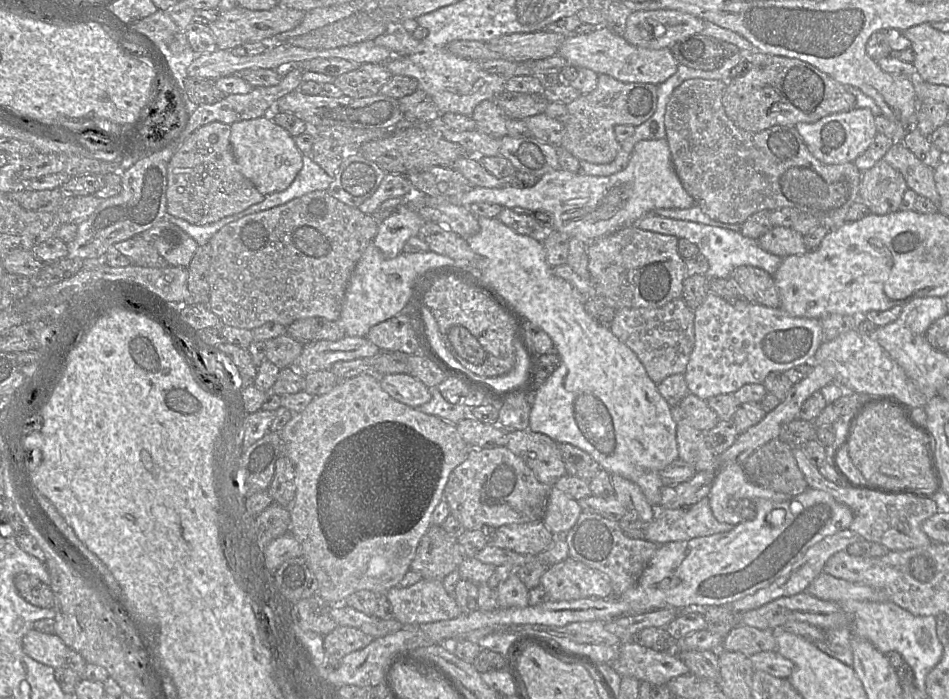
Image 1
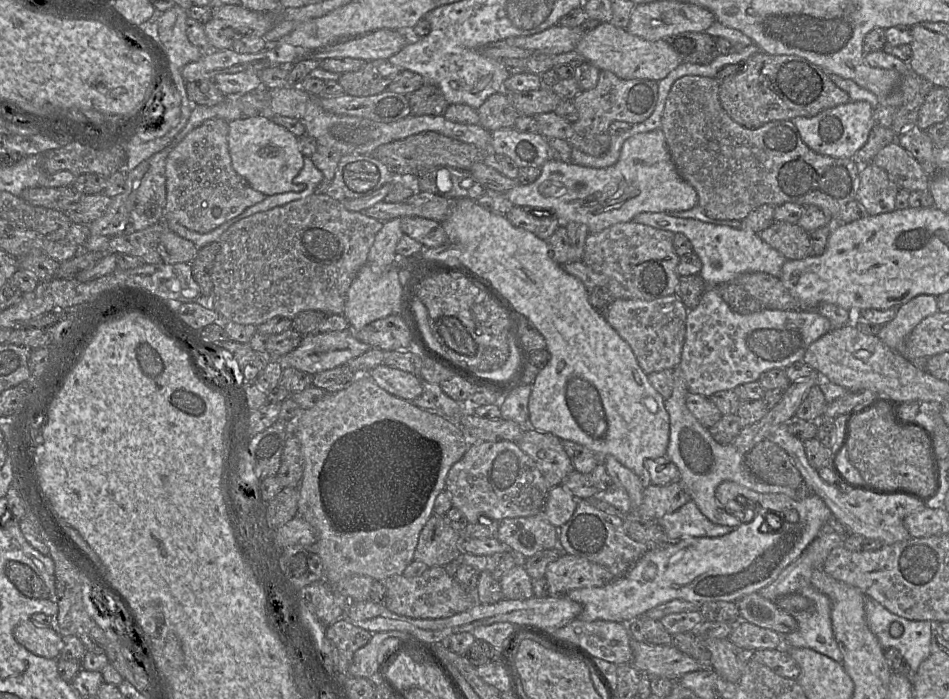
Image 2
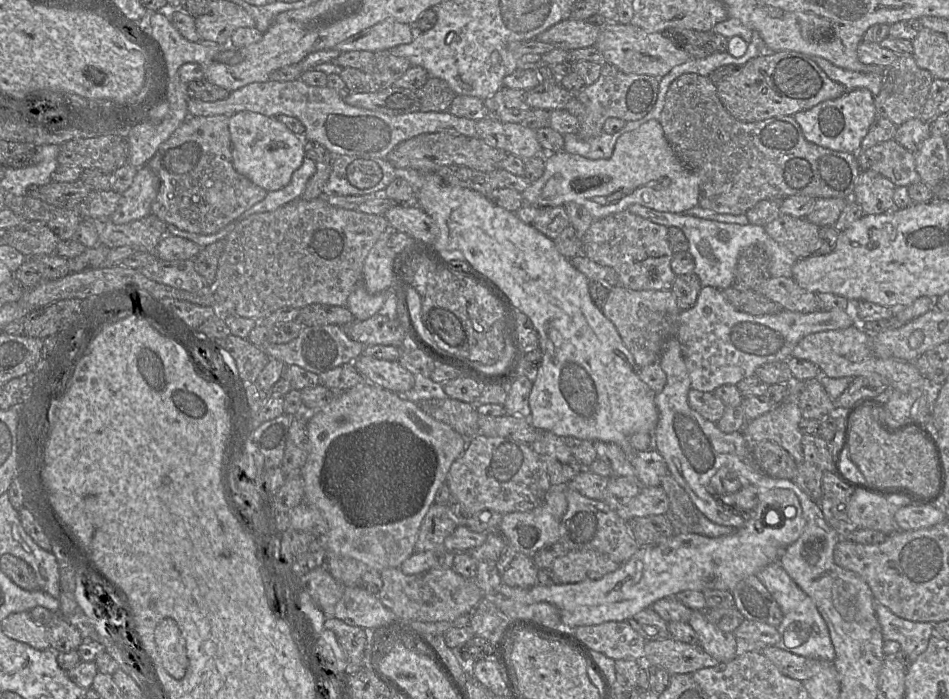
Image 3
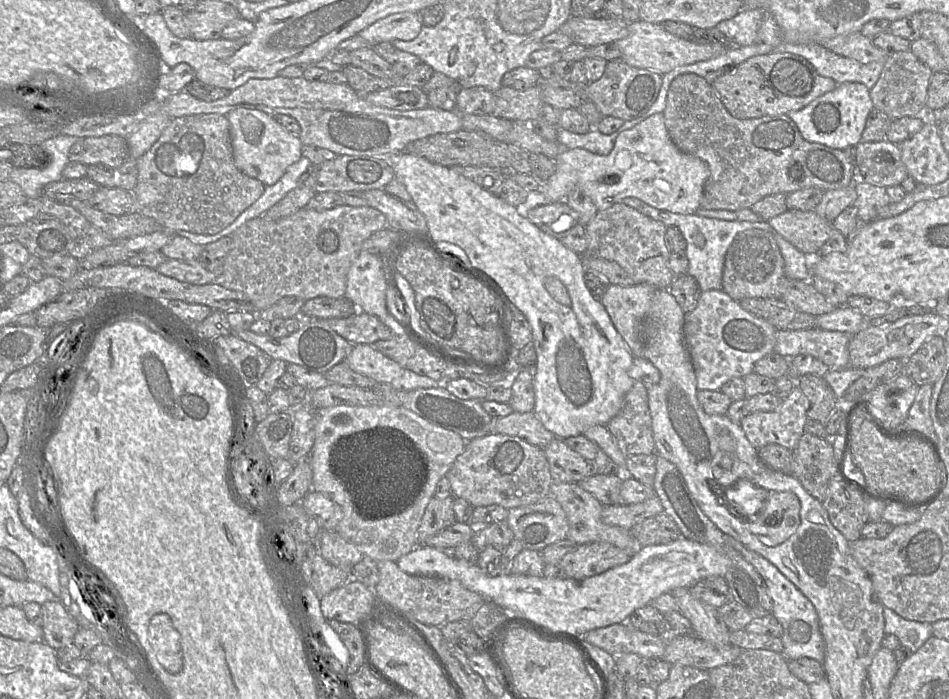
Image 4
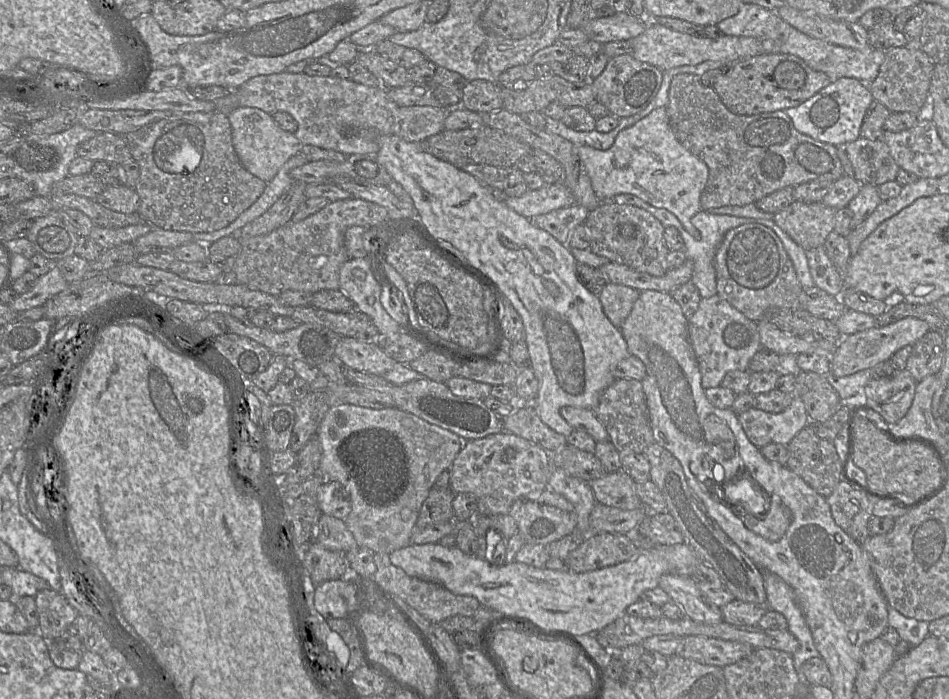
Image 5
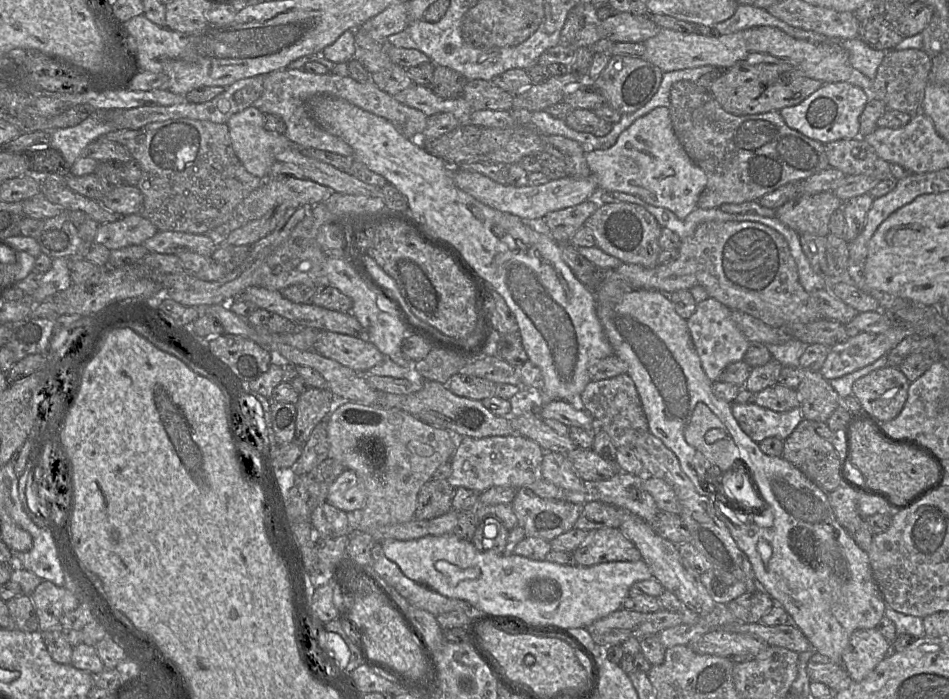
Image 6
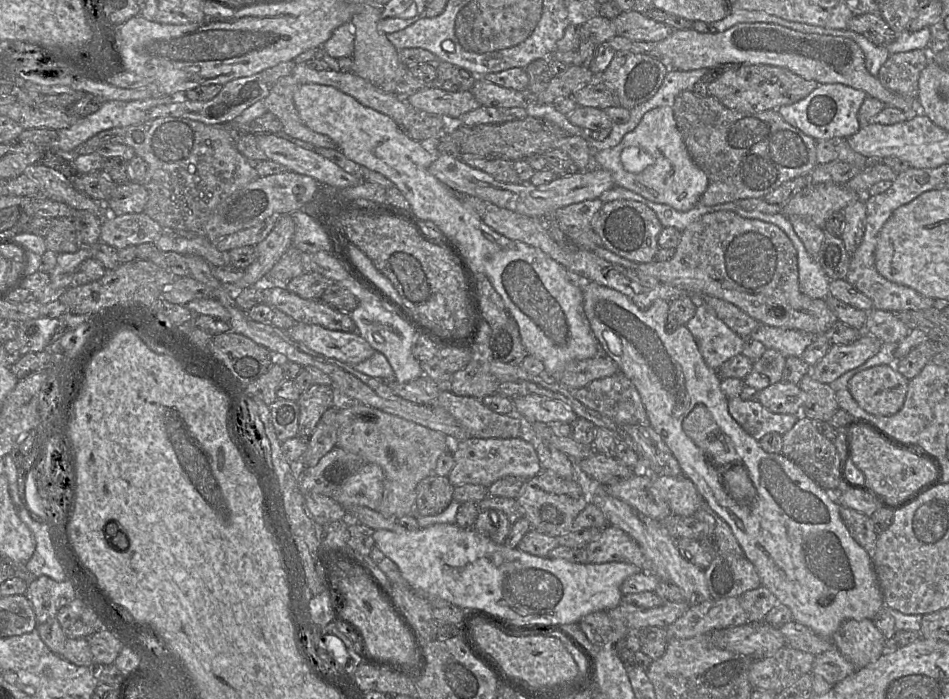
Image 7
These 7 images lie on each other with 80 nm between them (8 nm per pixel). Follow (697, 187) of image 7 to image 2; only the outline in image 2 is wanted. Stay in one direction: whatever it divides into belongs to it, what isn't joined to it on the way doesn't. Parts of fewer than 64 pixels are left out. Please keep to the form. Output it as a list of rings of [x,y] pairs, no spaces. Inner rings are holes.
[[[661,128],[628,138],[621,147],[619,159],[610,167],[589,168],[551,159],[542,166],[536,181],[529,185],[517,185],[503,194],[514,206],[548,212],[542,215],[555,215],[560,226],[566,226],[568,222],[582,223],[588,227],[589,233],[632,221],[643,212],[686,211],[698,204],[697,192],[681,178],[671,159]]]

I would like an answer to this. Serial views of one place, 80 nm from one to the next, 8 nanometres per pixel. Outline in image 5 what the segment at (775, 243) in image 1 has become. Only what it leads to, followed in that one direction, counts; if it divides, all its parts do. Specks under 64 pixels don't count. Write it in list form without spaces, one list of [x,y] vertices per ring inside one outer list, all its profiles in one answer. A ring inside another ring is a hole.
[[[793,201],[786,209],[776,213],[773,221],[805,251],[824,245],[828,235],[834,231],[834,216],[837,210],[822,202],[803,203]]]

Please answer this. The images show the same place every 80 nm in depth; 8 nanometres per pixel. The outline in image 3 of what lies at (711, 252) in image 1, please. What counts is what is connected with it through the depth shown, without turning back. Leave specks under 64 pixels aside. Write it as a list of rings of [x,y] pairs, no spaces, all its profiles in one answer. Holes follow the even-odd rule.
[[[632,204],[627,210],[653,223],[665,227],[677,227],[683,231],[689,242],[688,252],[691,253],[695,261],[693,273],[698,276],[702,287],[709,286],[718,290],[724,290],[733,286],[735,284],[736,267],[740,252],[752,245],[763,247],[769,255],[770,277],[791,278],[792,268],[798,260],[786,247],[773,240],[763,226],[752,224],[737,225],[678,213],[659,212],[640,204]]]

